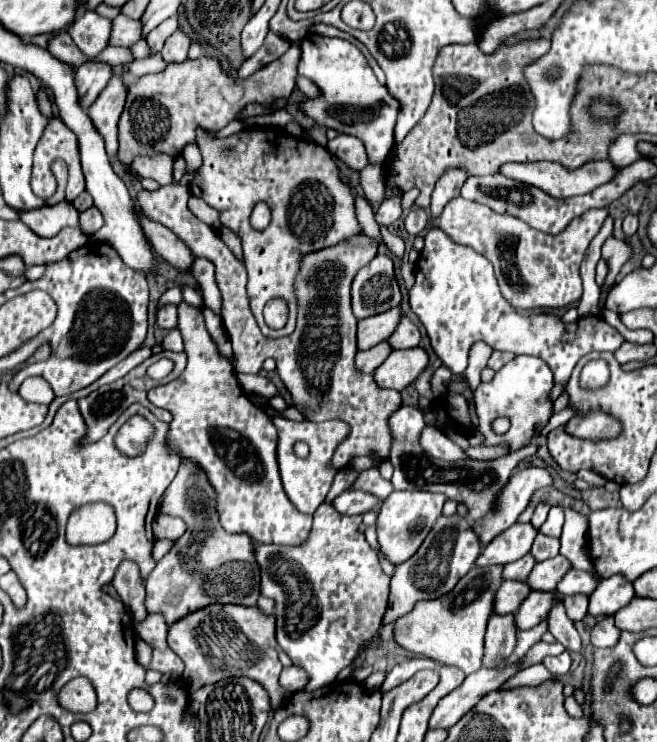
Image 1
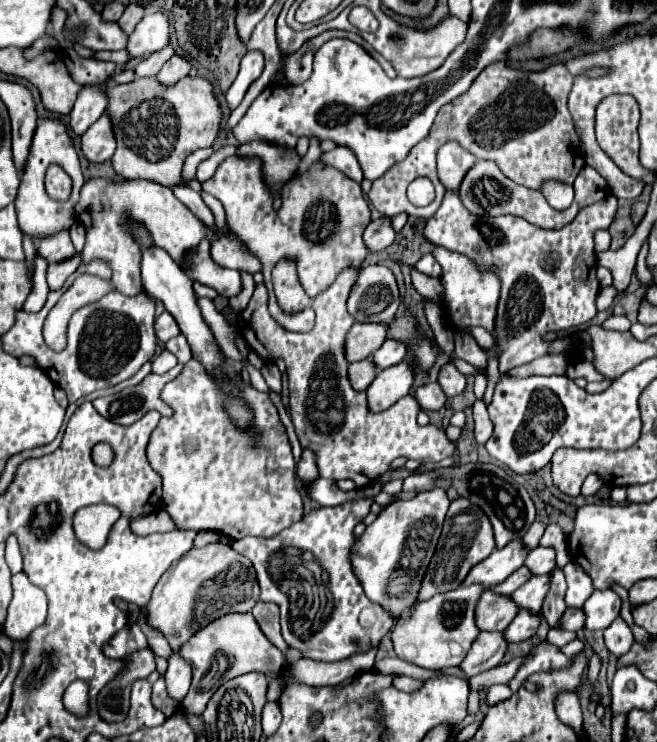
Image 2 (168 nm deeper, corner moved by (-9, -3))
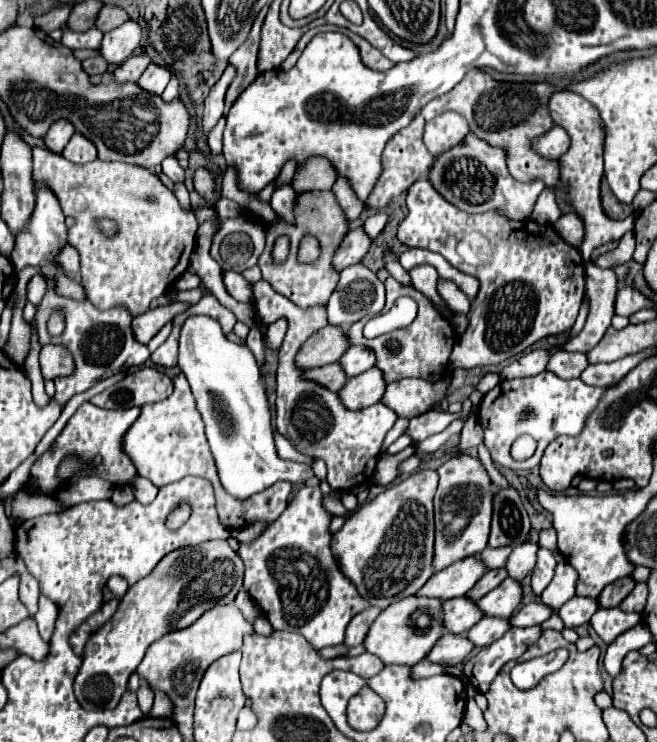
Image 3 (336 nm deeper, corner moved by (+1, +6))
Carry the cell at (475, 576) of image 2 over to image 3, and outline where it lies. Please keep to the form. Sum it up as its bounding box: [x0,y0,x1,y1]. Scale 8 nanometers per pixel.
[418,557,488,601]

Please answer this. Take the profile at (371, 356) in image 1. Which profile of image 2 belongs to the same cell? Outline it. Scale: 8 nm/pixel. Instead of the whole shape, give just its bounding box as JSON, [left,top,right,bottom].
[348,360,376,392]

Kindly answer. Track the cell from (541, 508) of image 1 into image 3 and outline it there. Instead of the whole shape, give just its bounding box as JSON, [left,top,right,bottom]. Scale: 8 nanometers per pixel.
[538,527,556,551]

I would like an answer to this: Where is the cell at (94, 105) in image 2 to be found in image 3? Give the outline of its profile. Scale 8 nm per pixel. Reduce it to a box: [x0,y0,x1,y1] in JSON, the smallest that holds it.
[44,119,74,153]

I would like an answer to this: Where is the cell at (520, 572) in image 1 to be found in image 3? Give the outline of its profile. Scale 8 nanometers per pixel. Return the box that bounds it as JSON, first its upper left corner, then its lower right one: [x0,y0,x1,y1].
[466,567,508,601]

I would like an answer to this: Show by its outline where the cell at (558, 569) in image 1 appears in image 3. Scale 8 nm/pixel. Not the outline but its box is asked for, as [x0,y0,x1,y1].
[478,577,522,619]

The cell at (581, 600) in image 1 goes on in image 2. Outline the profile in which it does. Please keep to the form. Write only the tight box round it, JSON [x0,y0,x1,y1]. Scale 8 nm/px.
[560,608,584,630]

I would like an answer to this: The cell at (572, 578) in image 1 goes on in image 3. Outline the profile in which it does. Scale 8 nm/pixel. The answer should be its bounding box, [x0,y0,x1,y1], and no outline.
[542,560,578,609]

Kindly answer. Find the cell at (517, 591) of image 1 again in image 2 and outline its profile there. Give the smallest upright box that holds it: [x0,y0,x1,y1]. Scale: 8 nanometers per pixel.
[476,590,516,632]

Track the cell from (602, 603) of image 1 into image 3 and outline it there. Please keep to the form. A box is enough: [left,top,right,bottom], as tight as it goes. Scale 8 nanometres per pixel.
[558,595,598,629]

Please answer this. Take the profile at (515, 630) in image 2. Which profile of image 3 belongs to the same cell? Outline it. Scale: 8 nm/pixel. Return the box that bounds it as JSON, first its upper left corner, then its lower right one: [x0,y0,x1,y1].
[468,617,510,647]

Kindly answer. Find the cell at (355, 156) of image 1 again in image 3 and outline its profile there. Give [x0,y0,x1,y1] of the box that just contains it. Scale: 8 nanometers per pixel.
[292,159,336,191]

